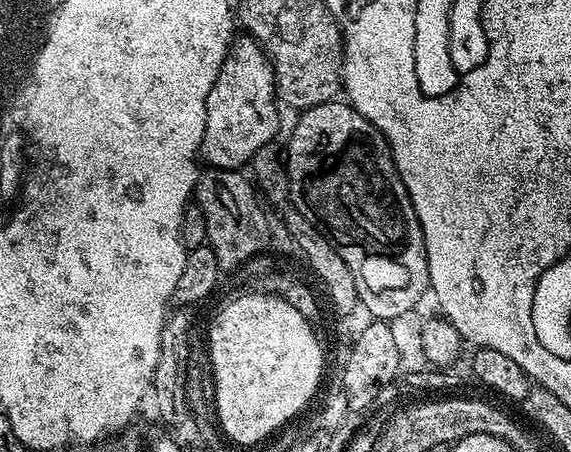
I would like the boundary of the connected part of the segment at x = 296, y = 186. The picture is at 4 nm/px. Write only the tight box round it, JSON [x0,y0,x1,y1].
[287,100,430,320]

